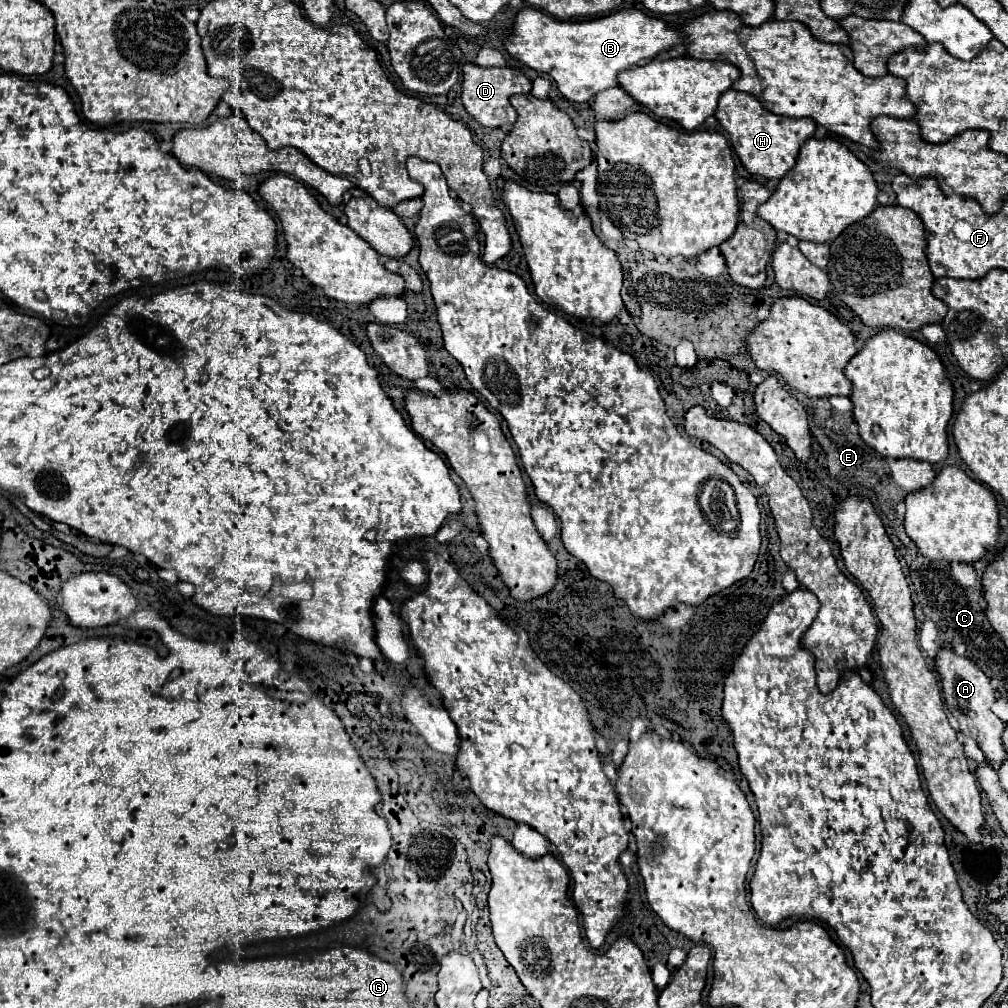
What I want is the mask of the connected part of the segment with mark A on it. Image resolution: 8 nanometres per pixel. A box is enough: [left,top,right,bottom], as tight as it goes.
[935,646,1005,766]

